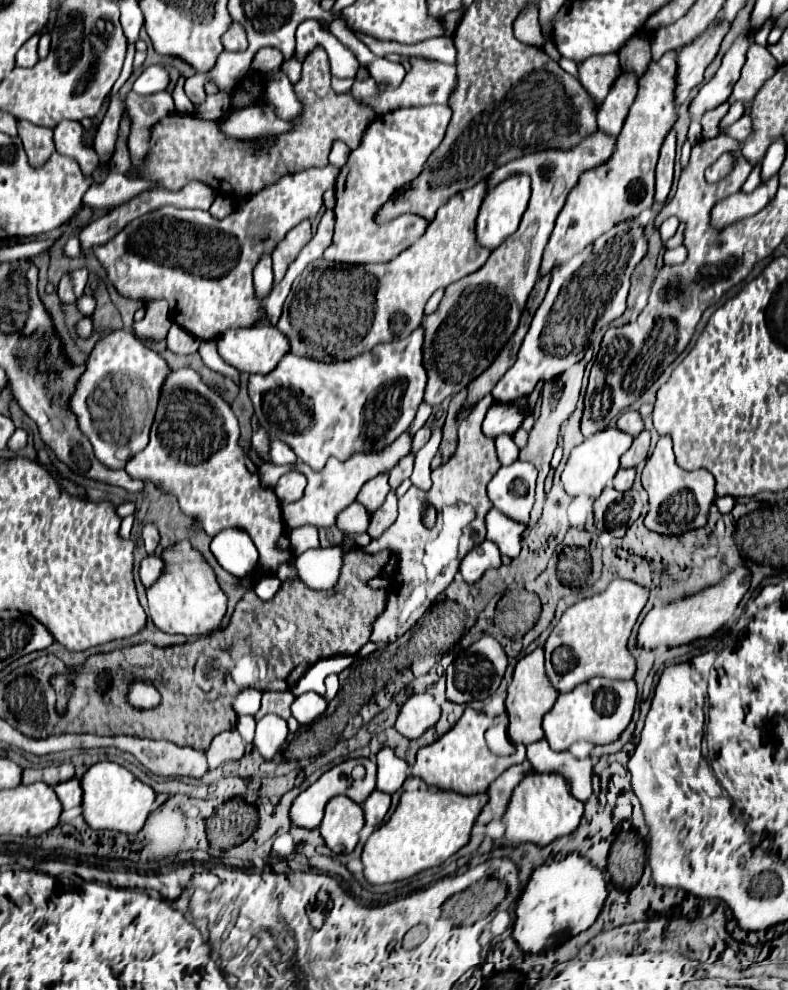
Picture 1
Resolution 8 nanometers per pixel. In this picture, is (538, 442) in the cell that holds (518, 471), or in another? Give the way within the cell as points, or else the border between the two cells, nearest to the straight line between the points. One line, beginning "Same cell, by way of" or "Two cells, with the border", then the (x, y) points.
Two cells, with the border (519, 460), (531, 462), (531, 464), (538, 468), (539, 473), (533, 509), (530, 513), (530, 520), (526, 524)

